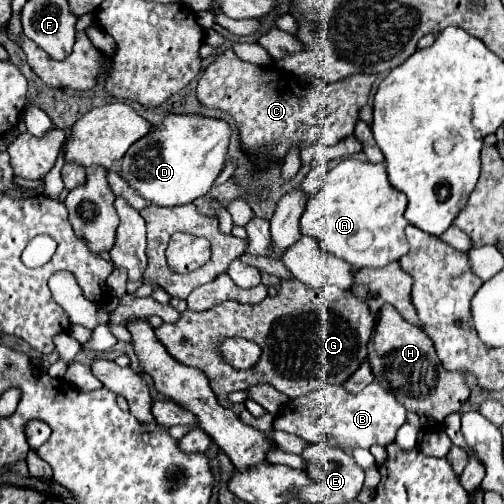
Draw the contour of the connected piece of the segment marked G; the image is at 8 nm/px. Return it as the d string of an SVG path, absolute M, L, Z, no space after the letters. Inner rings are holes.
M286 280L286 282L282 282L282 288L278 290L278 294L274 298L264 298L256 306L244 306L234 300L228 300L228 302L218 304L212 310L204 310L204 312L184 310L180 314L178 322L162 324L160 328L156 328L156 338L166 346L166 350L178 362L200 368L208 376L210 388L216 392L216 396L224 396L234 390L244 390L258 382L268 382L276 390L286 394L288 398L298 398L324 384L342 384L358 370L360 362L366 360L366 354L368 354L366 342L372 334L374 318L372 318L368 306L364 304L364 300L362 300L362 304L358 300L360 298L350 296L350 294L346 294L346 298L344 298L344 290L334 288L334 286L312 288L298 280ZM226 338L246 338L246 340L260 344L262 354L260 354L258 364L240 372L238 368L232 368L228 362L224 362L224 358L220 356L220 344Z

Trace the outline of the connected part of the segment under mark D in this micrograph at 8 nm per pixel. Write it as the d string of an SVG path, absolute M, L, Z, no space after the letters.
M170 114L164 118L162 128L156 128L130 146L120 162L118 174L136 190L136 194L158 206L188 204L210 192L212 182L226 160L228 138L230 128L222 120Z

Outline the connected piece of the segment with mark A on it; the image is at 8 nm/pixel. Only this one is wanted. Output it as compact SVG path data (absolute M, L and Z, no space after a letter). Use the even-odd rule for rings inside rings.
M344 158L326 174L320 192L306 204L300 218L300 230L302 234L316 238L326 252L348 260L352 266L380 268L408 254L404 236L408 220L404 218L404 210L406 196L392 188L384 164Z

